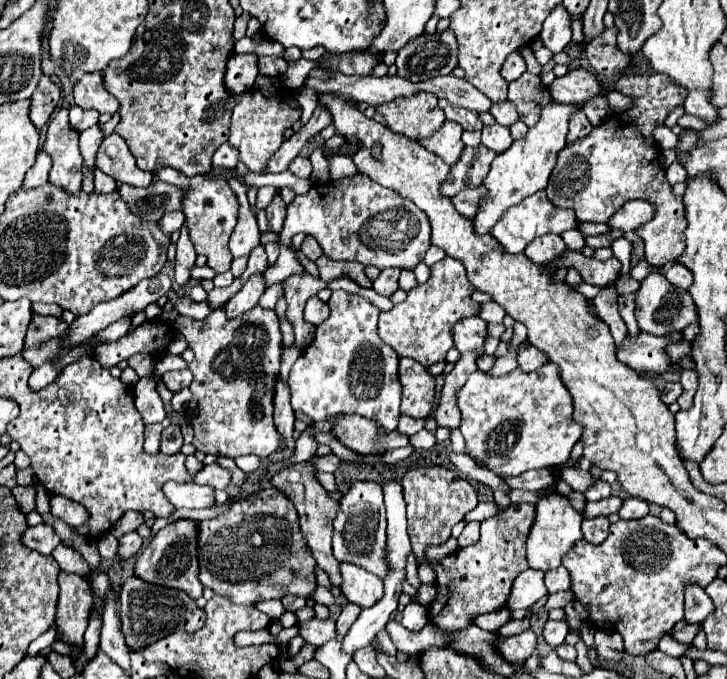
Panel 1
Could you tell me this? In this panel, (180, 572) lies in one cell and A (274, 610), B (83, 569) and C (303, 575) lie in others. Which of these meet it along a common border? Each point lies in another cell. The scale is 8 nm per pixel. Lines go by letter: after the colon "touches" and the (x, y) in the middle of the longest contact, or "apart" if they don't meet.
A: apart
B: apart
C: touches (197, 556)

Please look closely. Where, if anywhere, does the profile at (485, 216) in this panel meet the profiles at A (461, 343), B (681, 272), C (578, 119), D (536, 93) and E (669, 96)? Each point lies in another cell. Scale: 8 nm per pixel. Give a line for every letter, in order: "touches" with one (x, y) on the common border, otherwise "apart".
A: apart
B: apart
C: touches (568, 125)
D: touches (540, 113)
E: touches (555, 166)

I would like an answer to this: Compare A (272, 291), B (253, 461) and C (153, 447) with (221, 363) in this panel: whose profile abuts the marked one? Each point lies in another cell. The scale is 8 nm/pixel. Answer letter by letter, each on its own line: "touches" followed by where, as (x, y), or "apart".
A: touches (265, 307)
B: touches (249, 454)
C: apart

